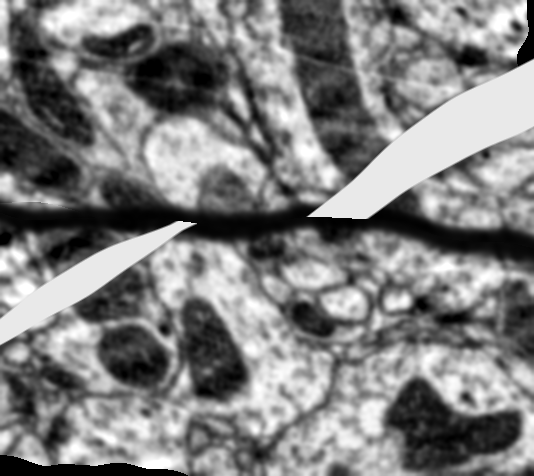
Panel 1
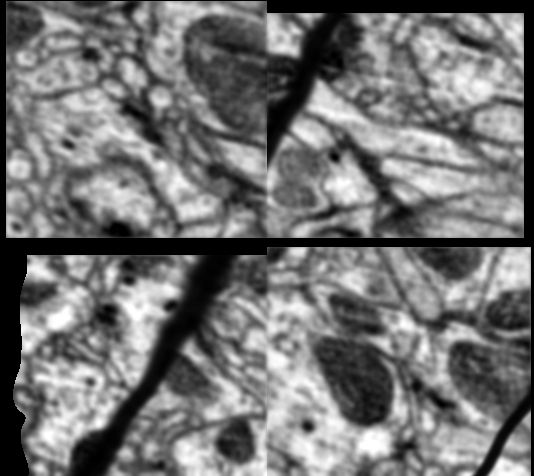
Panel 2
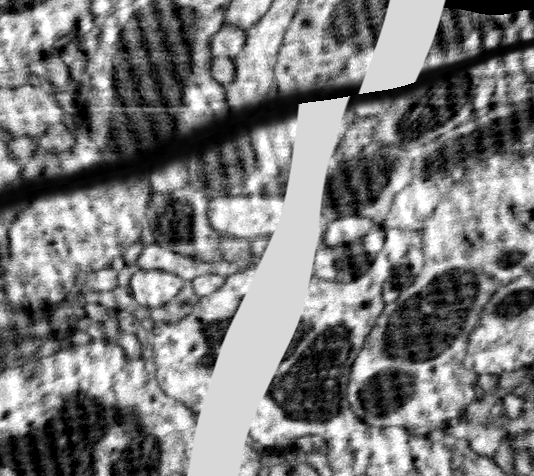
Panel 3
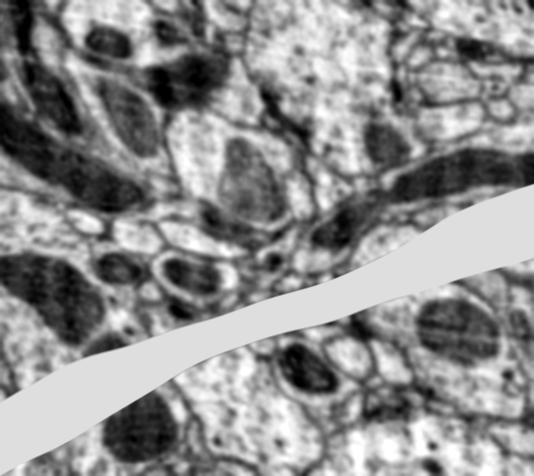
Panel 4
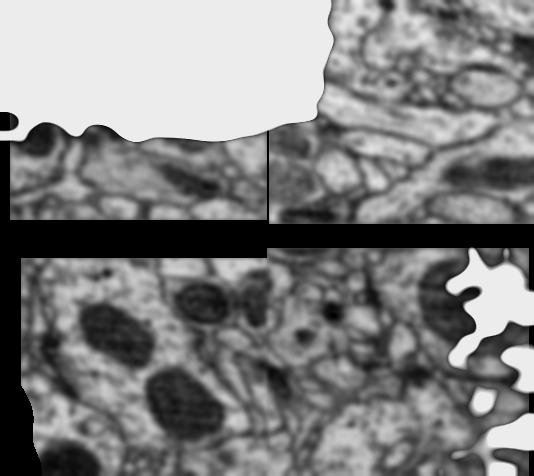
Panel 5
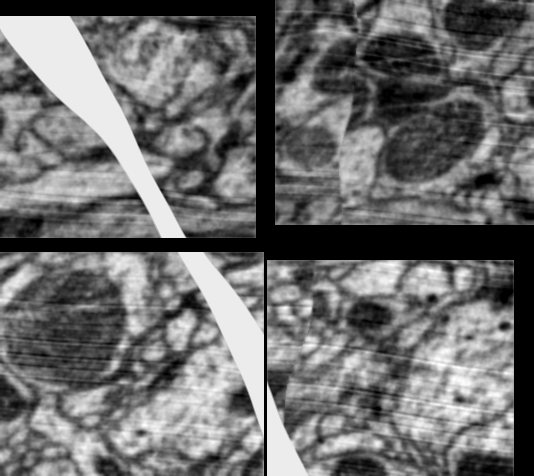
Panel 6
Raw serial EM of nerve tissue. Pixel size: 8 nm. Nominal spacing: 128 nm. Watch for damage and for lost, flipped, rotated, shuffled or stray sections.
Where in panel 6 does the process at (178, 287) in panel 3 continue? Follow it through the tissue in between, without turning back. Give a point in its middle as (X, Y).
(179, 326)

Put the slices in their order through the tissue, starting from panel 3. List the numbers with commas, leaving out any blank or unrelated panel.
3, 1, 4, 5, 2, 6

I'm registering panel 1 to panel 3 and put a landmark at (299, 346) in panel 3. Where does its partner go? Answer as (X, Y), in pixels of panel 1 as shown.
(237, 324)

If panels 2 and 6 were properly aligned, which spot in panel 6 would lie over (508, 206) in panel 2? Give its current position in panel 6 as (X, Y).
(60, 204)

